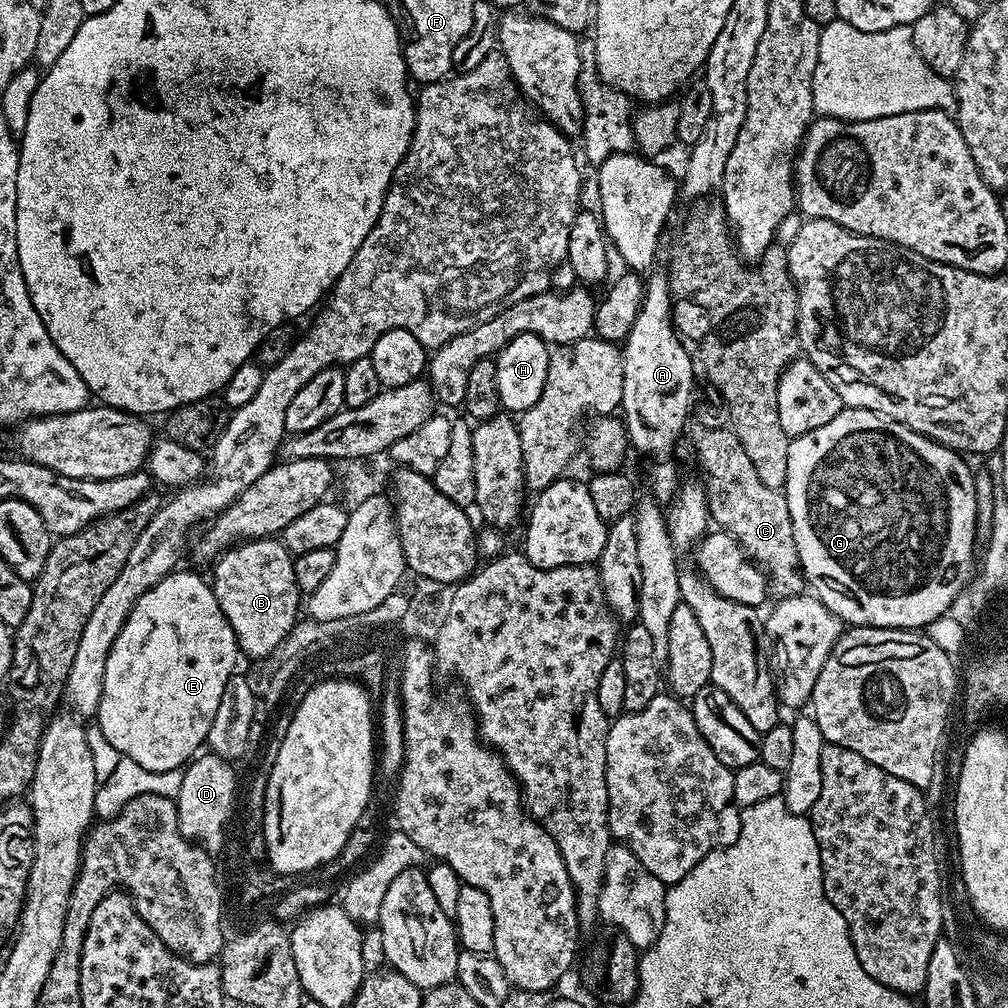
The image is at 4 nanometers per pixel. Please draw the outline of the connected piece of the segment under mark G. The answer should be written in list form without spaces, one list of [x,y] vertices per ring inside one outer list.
[[[845,410],[838,414],[838,418],[834,422],[830,422],[826,428],[814,430],[810,436],[797,436],[794,442],[788,445],[788,461],[786,462],[786,482],[782,489],[786,502],[790,506],[790,518],[794,526],[794,540],[798,546],[798,554],[800,555],[800,567],[802,569],[803,579],[808,580],[808,584],[815,597],[820,599],[830,611],[837,616],[845,625],[861,624],[864,628],[920,628],[927,629],[928,624],[949,615],[953,611],[952,603],[960,596],[960,591],[964,588],[964,583],[972,576],[972,559],[976,556],[978,543],[975,534],[976,520],[976,503],[978,494],[976,494],[976,480],[972,477],[972,472],[968,469],[968,464],[963,455],[957,452],[955,448],[947,448],[944,444],[939,444],[936,440],[931,440],[928,436],[917,436],[914,430],[905,428],[896,423],[895,420],[880,417],[876,412],[862,412],[859,410]]]

